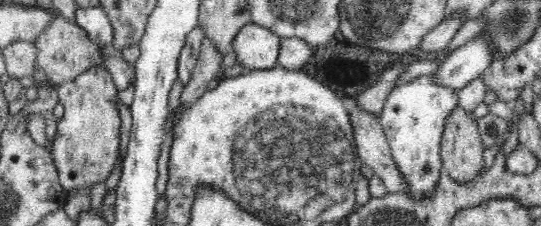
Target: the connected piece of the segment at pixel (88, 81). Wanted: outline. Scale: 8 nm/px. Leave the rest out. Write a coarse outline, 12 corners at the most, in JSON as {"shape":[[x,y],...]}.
{"shape":[[106,68],[57,88],[54,141],[26,128],[52,151],[67,195],[106,182],[119,157],[120,113]]}

